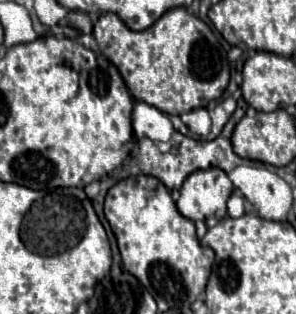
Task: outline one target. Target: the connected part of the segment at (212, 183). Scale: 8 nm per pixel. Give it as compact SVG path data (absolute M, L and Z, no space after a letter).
M200 169L184 181L176 203L178 211L190 221L218 221L226 217L226 201L232 189L222 169Z

